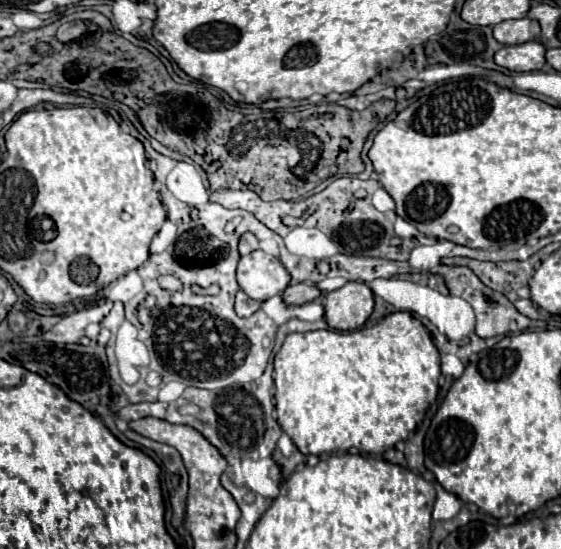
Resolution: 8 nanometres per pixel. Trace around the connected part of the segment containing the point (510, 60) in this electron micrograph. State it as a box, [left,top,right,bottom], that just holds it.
[495,42,545,72]

